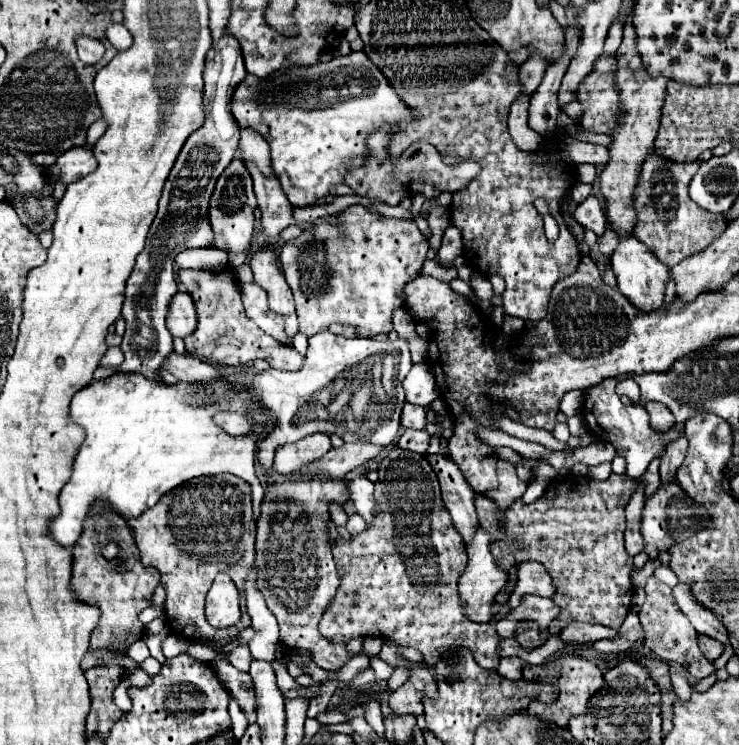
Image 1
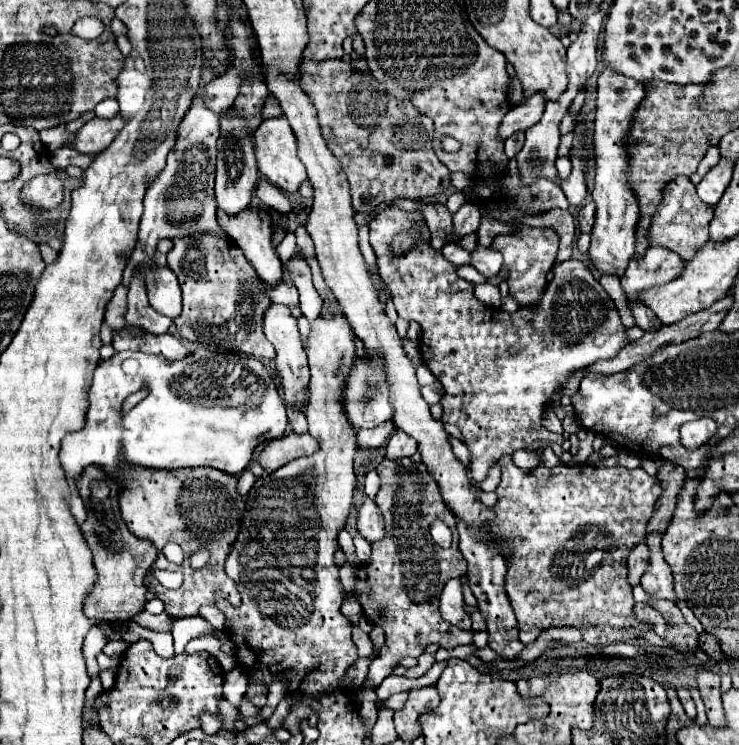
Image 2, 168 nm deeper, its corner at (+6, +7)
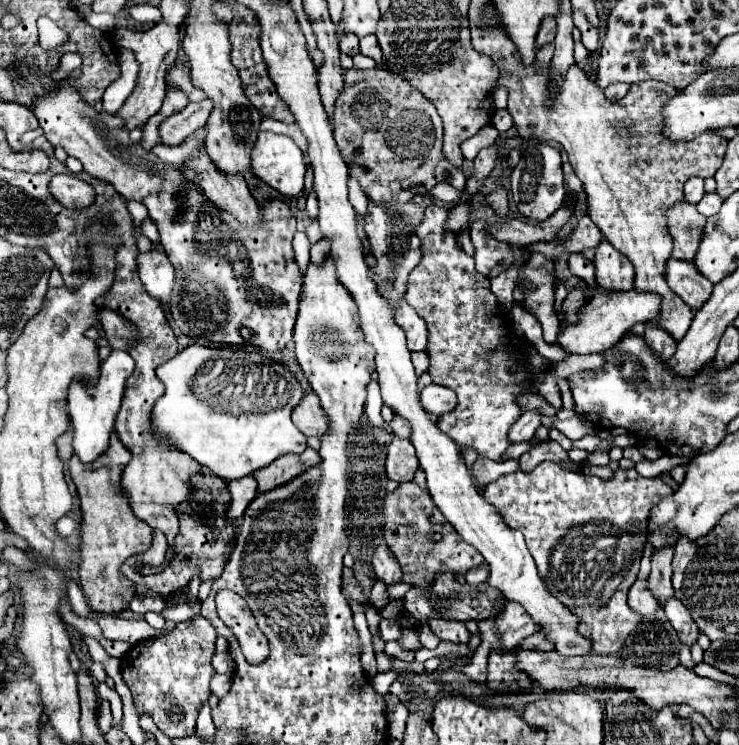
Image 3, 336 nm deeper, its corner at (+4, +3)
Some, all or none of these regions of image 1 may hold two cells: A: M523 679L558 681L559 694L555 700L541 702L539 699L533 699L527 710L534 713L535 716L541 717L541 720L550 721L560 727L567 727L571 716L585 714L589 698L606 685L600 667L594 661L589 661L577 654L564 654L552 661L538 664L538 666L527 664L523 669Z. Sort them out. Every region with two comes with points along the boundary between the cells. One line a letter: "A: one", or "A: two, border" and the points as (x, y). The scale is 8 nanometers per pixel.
A: one

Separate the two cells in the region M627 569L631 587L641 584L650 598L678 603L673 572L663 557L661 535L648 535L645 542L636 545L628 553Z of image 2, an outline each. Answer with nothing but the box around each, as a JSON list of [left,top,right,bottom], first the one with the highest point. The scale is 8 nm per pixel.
[[641,535,678,603],[627,542,650,587]]

